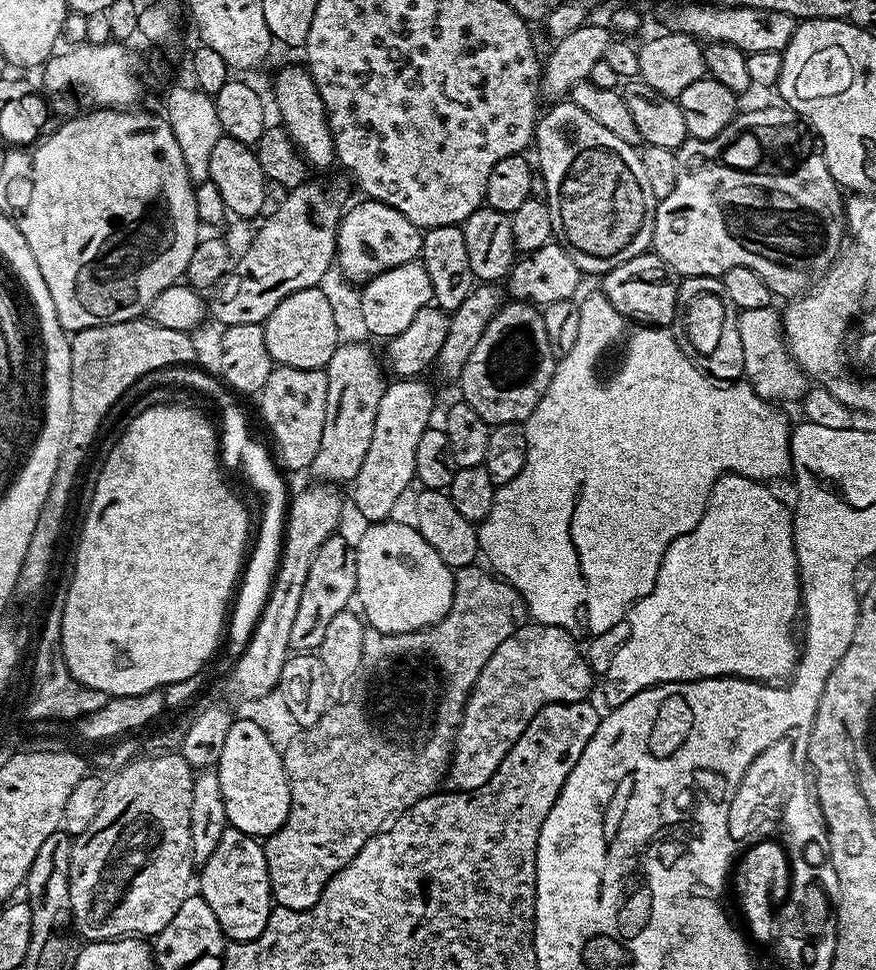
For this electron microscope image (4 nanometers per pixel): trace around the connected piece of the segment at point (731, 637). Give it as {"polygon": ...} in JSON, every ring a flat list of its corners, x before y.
{"polygon":[[733,472,726,476,719,476,714,482,712,493,708,499,706,510,694,526,682,538,678,538,666,550,662,558,662,566,658,570,658,578,654,582,654,590,646,594,636,604,632,605,626,617,628,624,628,637,624,645,612,656,608,669,604,672,604,700,609,709,622,706,634,694,638,694,647,688,655,688,658,684,673,684,674,682,686,682,687,680,705,680,715,676,741,676,744,680,757,682,776,682,792,675,798,659,798,648,792,645,792,619,797,619,802,608,802,585,800,583,800,567,796,564,796,547,794,546,794,534,792,533,792,512,771,492,769,485,763,480,751,480,745,476,739,476]]}

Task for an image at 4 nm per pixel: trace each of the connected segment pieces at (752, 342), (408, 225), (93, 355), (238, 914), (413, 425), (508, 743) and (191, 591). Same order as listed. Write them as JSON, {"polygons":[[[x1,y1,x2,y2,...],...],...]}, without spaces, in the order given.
{"polygons":[[[775,307,740,312,739,334,742,341,743,377,759,397,768,403,801,401,810,382,796,364,783,336,783,323]],[[364,198,361,201,361,204,354,205,355,203,353,203,340,217,340,229,336,232,336,264,340,268,342,276,351,282,367,282,380,272,415,260,421,255,424,246,421,229,416,228,414,222,410,222,410,218,406,218,406,214,394,210,394,206,377,200]],[[147,318,90,326,71,333,72,414,75,427,88,436,104,420,104,415,154,370,191,365,196,344,187,332,166,330]],[[230,826,210,850,212,853,204,869,198,872,199,895,203,896,206,906,214,910,214,918,218,918,218,926,222,926,229,941,258,938,274,907,263,843,257,837,247,836,242,830]],[[396,378,385,387,382,402,378,402,378,418,374,418,374,435,370,437,370,447,367,448,366,458,362,461,362,470,358,470,355,480,350,484,352,504,360,511,364,522,387,521,391,517,388,515,395,510,396,503,403,498,404,491,412,488,420,453,418,441,432,423,432,388,424,378]],[[526,622,514,634,490,654,486,666,482,666,480,676,474,682,468,699,464,704,464,713,460,716,460,726,456,729,454,755,446,773,446,784,457,792,469,792,472,784,480,784,492,768,497,768,496,760,504,760,506,754,518,742,522,730,544,704,569,704,587,699,594,682,592,672,586,661,582,660,575,637,560,627,549,624]],[[156,404,153,408,144,408,132,421,128,424,128,429,120,436,120,441,113,446,108,452,108,457,104,460,104,465,100,468,100,473,96,476,96,485,92,488,92,501,86,504,86,511,83,513,84,529,80,532,80,545,76,548,76,565,72,568,72,581,67,581,68,597,65,602,65,612,62,614,61,624,61,650,64,652,66,666,70,670,70,674,80,684,84,684,88,688,98,690,105,697,119,696,136,696,144,692,163,689,172,683,182,682,184,679,190,678,192,675,199,673,204,667,203,664,211,658,216,652,216,643,221,643,222,633,226,628,226,617,230,612,230,601,234,596,234,589,237,587,238,581,242,576,242,565,246,560,246,549,250,544,250,536,248,538,248,512,244,509,244,504,238,497,232,493,230,485,224,481,224,476,220,473,220,460,218,457,218,432,212,424,200,412,195,412,192,408,187,408,184,404]]]}

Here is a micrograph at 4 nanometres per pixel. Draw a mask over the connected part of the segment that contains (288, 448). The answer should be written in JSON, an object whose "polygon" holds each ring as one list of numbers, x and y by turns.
{"polygon":[[276,366,273,367,270,378,261,386,258,399,260,399,260,416,272,435,271,447,274,449,275,459,281,469,289,468,292,472,311,469,314,458,318,454,318,445,322,443,322,429,326,423,326,386,328,374,323,368,296,369]]}

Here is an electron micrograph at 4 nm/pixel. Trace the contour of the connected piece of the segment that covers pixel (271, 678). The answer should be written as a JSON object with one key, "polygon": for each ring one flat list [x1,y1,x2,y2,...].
{"polygon":[[316,482,291,497,285,519,285,533,279,565,260,620,244,648,244,653,231,665,232,688,244,700,260,700,277,691,282,666,290,655,290,626,294,626,298,605,305,590,310,562,318,547,332,536,342,516,342,496,335,485]]}

